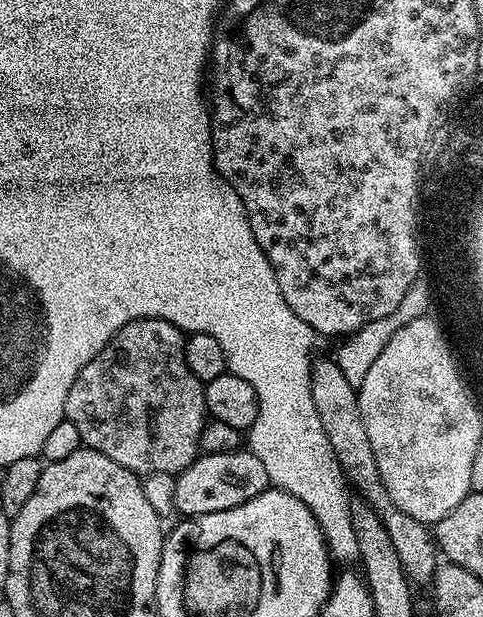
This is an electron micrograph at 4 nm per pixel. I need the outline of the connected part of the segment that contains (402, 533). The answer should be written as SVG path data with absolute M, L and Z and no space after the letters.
M312 361L312 377L310 378L310 394L312 409L316 417L322 421L322 430L326 430L326 438L330 438L330 446L338 458L344 478L353 489L380 515L386 526L386 534L390 534L390 542L394 542L394 550L398 550L398 558L413 585L431 585L438 567L438 549L433 533L425 525L418 523L410 514L402 514L398 506L390 498L382 478L378 474L378 462L374 462L374 450L370 447L370 437L366 435L366 422L362 422L362 410L358 389L346 380L337 361Z

